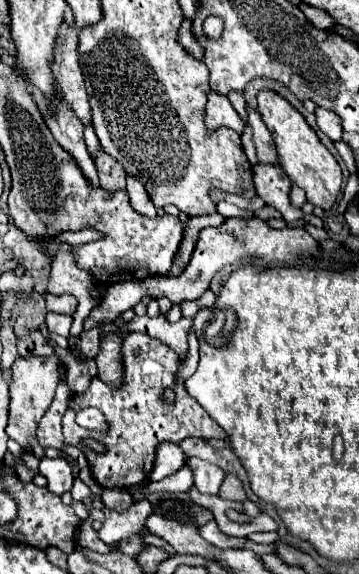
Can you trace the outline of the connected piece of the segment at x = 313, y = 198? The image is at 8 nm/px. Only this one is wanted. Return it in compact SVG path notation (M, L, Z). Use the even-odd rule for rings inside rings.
M262 90L258 94L258 112L270 130L276 150L278 150L278 160L284 172L288 174L290 182L300 186L306 192L306 202L312 206L318 206L322 210L330 210L338 201L340 186L343 185L343 175L338 162L334 156L328 152L328 148L318 140L316 132L306 124L304 116L298 114L292 104L278 94L270 90Z

